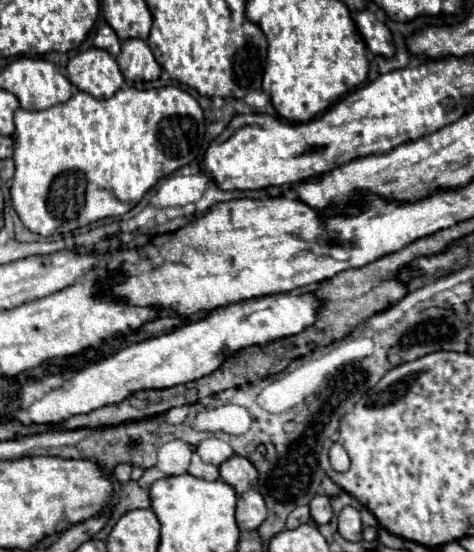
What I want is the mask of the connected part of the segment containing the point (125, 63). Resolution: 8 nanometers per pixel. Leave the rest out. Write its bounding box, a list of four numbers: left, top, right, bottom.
[117,39,161,81]

